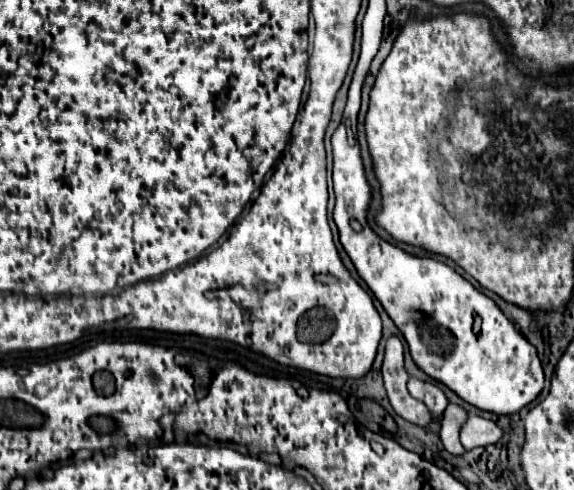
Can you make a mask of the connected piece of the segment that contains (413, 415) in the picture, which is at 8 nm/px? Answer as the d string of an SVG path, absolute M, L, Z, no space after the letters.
M396 336L390 337L385 346L385 355L382 364L384 387L387 388L389 402L407 422L421 427L427 427L431 421L430 411L423 402L415 400L407 392L407 374L404 368L404 347Z

